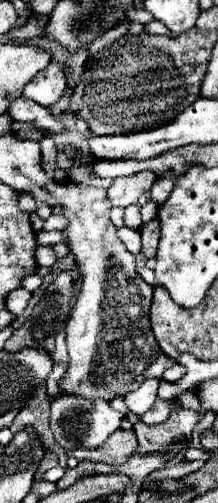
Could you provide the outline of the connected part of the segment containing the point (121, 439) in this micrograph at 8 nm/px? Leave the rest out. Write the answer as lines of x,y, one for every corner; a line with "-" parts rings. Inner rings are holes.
117,429
103,445
95,447
95,449
81,449
81,451
69,451
69,455
73,455
75,459
83,461
95,461
95,463
107,463
107,465
123,465
131,459
131,455
135,455
137,449
137,437
135,431
125,431
125,429

